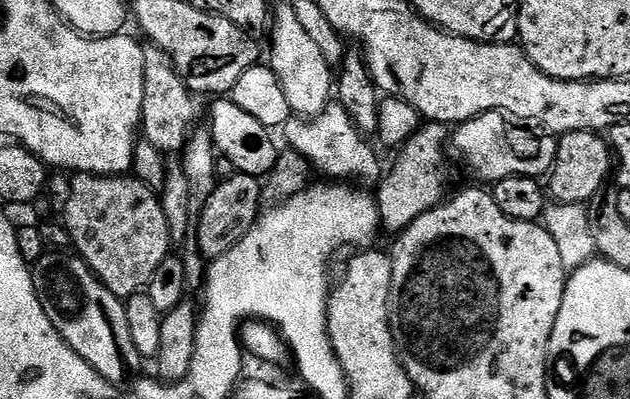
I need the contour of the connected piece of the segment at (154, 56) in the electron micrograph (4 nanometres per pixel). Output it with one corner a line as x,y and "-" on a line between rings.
146,43
143,47
143,138
166,154
180,153
194,127
197,108
193,105
194,93
190,92
184,78
177,73
171,58
159,46

